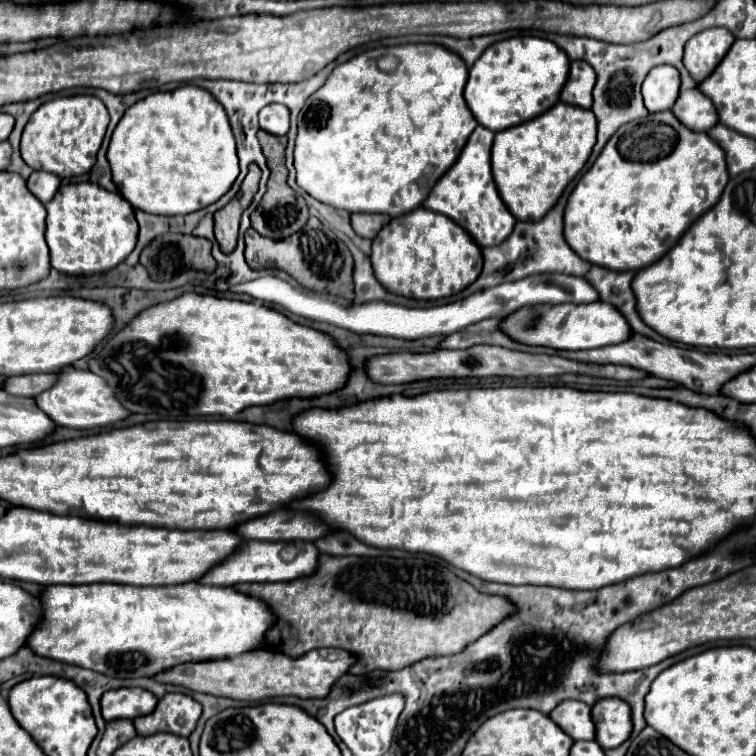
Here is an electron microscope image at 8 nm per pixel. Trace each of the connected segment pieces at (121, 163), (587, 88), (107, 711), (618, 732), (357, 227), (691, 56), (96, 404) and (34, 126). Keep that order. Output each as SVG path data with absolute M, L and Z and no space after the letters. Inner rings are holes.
M180 86L174 92L156 92L130 106L112 134L108 162L118 192L136 210L168 216L190 214L210 206L230 190L240 172L228 116L222 104L208 90L198 86Z
M582 60L572 62L568 82L560 92L560 100L580 108L590 108L594 82L596 82L596 72L588 62L582 62Z
M118 688L104 692L100 706L104 720L116 718L134 720L138 716L150 714L156 708L156 702L158 698L144 688Z
M620 698L598 700L592 706L592 722L596 726L596 742L604 750L618 748L622 742L630 738L630 706Z
M352 214L352 228L362 238L374 238L388 222L390 216L386 214Z
M708 28L684 46L684 66L696 82L702 82L726 56L736 38L724 28Z
M74 366L58 370L56 376L60 376L60 380L56 380L56 384L52 388L48 388L48 392L42 392L34 400L44 410L46 416L56 420L58 426L90 430L90 428L102 428L102 426L114 424L114 422L118 422L130 414L116 400L112 388L100 376L96 376L88 370L78 370Z
M70 96L44 102L28 120L22 132L22 158L34 170L46 170L60 178L82 176L96 162L98 148L108 128L108 112L96 96Z

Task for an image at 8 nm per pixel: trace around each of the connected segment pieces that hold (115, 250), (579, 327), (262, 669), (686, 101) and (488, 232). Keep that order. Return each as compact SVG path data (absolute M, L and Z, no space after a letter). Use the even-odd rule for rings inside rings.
M80 182L62 186L46 204L46 242L50 248L52 268L64 274L98 274L108 272L136 246L138 222L132 206L118 194L98 184Z
M600 300L592 304L536 304L532 308L520 308L520 312L512 312L512 316L506 316L500 322L500 330L514 342L556 350L602 348L608 344L624 342L632 334L624 316Z
M320 648L310 650L300 658L290 658L272 650L250 650L234 658L204 660L192 664L180 664L168 672L154 676L156 682L178 684L194 692L204 692L212 696L226 696L234 700L256 702L274 696L298 696L298 698L320 698L330 692L332 684L354 664L354 658L340 648Z
M698 88L680 92L676 104L672 106L672 114L694 132L708 132L708 128L718 122L714 104Z
M476 126L476 130L468 138L462 154L458 156L456 164L436 182L430 196L422 202L424 208L428 208L432 212L440 212L440 214L448 216L450 220L454 220L456 224L460 224L482 248L504 242L508 238L508 234L512 234L512 228L516 224L516 218L502 202L502 198L496 190L496 184L492 180L492 172L490 172L492 140L494 140L494 134L488 128Z

